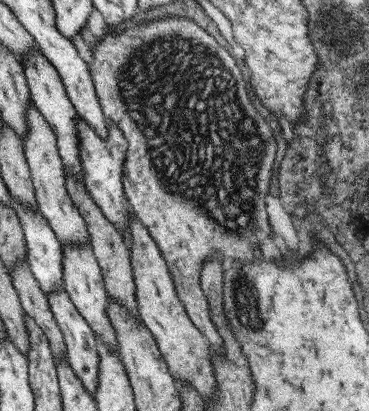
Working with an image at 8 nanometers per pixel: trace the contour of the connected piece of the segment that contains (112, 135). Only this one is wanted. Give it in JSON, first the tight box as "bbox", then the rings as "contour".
{"bbox":[75,117,134,246],"contour":[[[80,117],[75,120],[75,129],[78,137],[78,156],[81,166],[81,177],[83,185],[89,192],[94,204],[102,211],[102,214],[119,230],[124,242],[129,246],[129,232],[127,232],[127,222],[134,215],[126,212],[122,199],[124,198],[123,186],[121,183],[122,167],[125,150],[127,147],[125,138],[121,130],[115,124],[107,124],[107,133],[104,138],[100,138],[94,129],[91,129],[86,121]]]}

